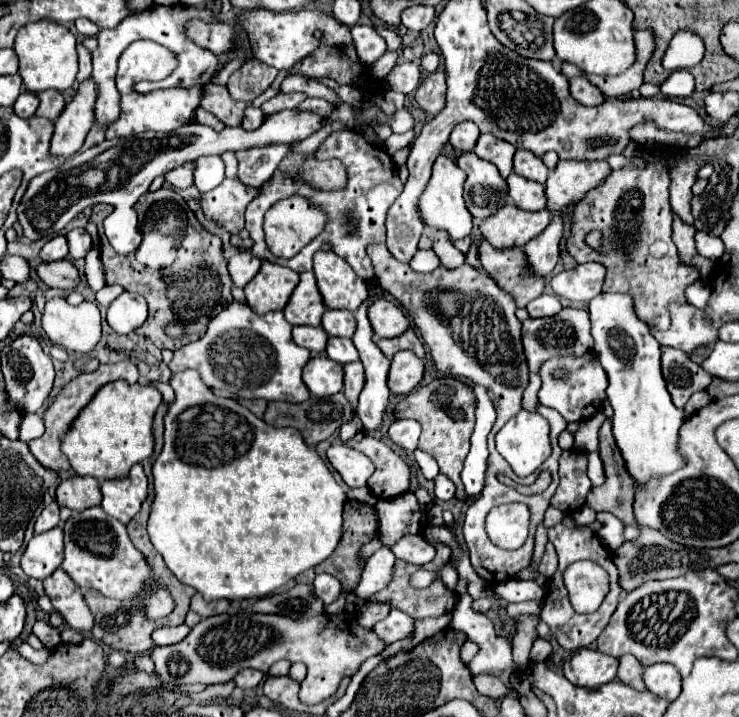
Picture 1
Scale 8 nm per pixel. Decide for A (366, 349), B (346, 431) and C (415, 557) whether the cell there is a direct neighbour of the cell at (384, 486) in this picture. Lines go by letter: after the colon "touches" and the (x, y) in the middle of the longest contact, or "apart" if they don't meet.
A: touches (368, 432)
B: touches (353, 436)
C: apart

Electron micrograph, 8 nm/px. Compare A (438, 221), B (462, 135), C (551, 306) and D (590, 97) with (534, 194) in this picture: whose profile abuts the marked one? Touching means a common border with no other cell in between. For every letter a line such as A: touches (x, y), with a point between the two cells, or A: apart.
A: apart
B: apart
C: apart
D: apart

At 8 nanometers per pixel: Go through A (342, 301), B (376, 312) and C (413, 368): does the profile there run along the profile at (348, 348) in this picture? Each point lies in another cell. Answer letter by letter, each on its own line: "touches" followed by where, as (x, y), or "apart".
A: apart
B: apart
C: apart

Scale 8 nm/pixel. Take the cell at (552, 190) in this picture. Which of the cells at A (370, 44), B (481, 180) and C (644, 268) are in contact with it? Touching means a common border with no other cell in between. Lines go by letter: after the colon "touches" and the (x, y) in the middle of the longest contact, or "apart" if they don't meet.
A: apart
B: apart
C: touches (595, 187)

